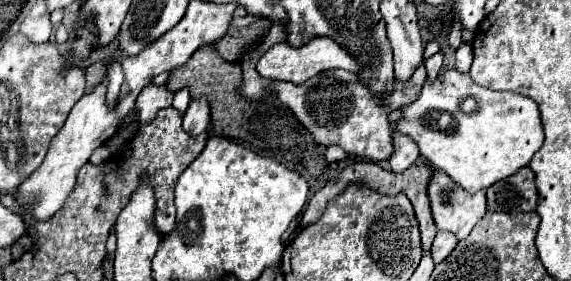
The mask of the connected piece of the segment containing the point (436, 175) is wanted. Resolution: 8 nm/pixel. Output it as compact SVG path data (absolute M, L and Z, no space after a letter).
M431 165L427 167L431 169L427 197L431 201L433 221L439 231L449 231L459 241L463 241L487 211L485 191L479 191L475 195L467 193L439 169Z

